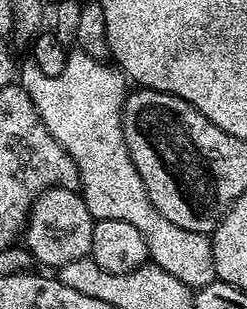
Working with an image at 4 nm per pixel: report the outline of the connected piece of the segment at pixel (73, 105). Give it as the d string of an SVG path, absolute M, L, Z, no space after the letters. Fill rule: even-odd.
M80 49L68 50L65 69L57 77L45 77L34 63L24 63L17 71L18 82L29 93L45 129L73 157L79 170L81 194L93 219L125 221L135 226L144 238L150 262L186 287L198 289L216 282L210 238L165 221L153 201L149 201L129 157L123 136L123 103L129 94L129 83L118 66Z

